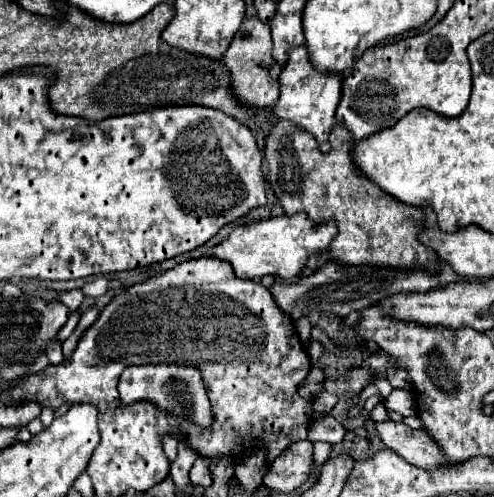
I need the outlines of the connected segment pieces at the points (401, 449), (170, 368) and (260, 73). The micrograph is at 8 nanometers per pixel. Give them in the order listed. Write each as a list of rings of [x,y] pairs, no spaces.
[[[381,421],[377,423],[377,433],[385,447],[393,449],[407,463],[421,469],[435,469],[441,463],[447,463],[439,447],[423,433],[423,429],[411,429],[405,423]]]
[[[135,365],[127,367],[119,379],[119,393],[123,403],[133,401],[151,401],[159,405],[165,411],[171,411],[175,415],[185,415],[187,419],[209,425],[211,423],[211,405],[207,399],[207,393],[203,389],[203,379],[197,369],[189,365]]]
[[[257,17],[245,19],[235,33],[227,53],[221,57],[221,63],[229,69],[231,75],[231,95],[245,107],[255,107],[255,109],[269,109],[277,101],[279,93],[279,73],[281,67],[275,63],[271,57],[271,31],[267,23],[261,23]]]

